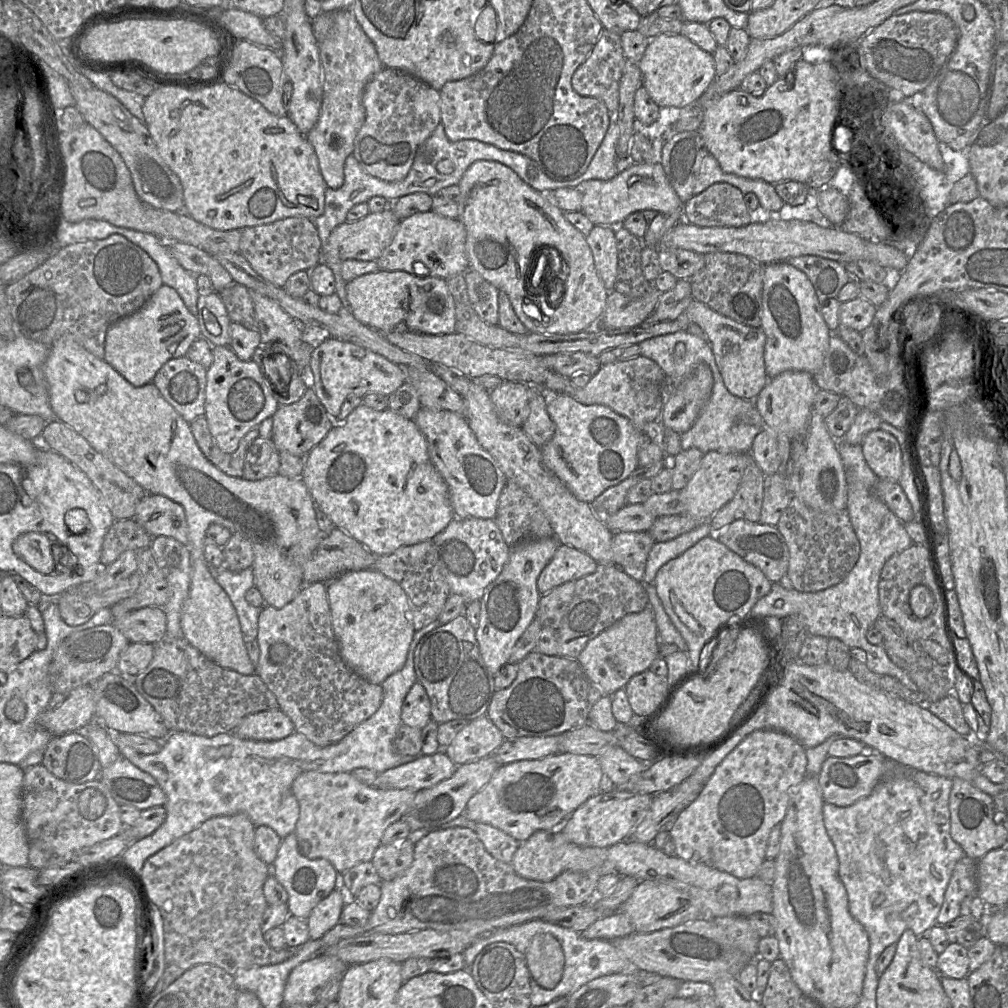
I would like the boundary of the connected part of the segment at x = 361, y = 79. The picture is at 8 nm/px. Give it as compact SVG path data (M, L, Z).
M351 7L334 13L335 19L330 33L325 40L318 43L323 97L319 118L306 134L306 139L315 150L319 169L327 187L338 189L344 183L345 160L352 154L354 139L365 121L365 109L362 104L364 88L384 66Z

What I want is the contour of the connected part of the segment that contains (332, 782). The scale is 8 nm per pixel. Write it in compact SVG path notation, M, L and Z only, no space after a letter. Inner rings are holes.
M317 771L299 774L291 789L300 806L295 829L300 853L309 859L328 860L339 874L357 864L372 860L374 852L381 845L384 831L408 811L417 792L369 786L350 772Z

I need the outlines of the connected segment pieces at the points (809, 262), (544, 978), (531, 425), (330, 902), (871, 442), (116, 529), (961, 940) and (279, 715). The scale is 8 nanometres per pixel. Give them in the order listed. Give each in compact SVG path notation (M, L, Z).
M798 256L787 262L807 275L820 303L836 298L841 288L852 279L844 264L820 256Z
M536 934L525 957L531 978L543 989L555 988L564 969L564 954L559 941L551 934Z
M535 389L529 406L529 416L521 428L530 440L541 448L553 438L556 426L547 412L546 397L539 389Z
M335 888L311 911L307 919L309 938L321 939L328 931L340 923L341 912L349 899L354 899L344 889Z
M882 429L870 431L861 447L868 466L879 479L898 482L903 460L901 447L893 435Z
M134 519L115 520L106 533L100 563L107 567L127 550L149 548L153 537Z
M959 916L945 924L944 929L950 943L971 948L977 941L987 936L986 918L976 920L972 916Z
M276 709L245 716L232 733L243 739L274 741L286 738L295 731L291 719L282 710Z

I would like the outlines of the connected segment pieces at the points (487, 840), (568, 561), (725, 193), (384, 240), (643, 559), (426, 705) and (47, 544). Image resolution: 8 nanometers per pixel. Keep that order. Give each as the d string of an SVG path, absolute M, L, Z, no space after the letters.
M476 823L475 830L485 849L497 860L510 863L521 844L504 831L485 823Z
M560 544L538 577L538 591L544 595L561 584L594 573L597 567L598 563L587 553Z
M718 182L683 205L683 219L698 227L742 227L754 222L755 212L749 210L744 194L735 186Z
M387 207L381 212L369 213L358 221L346 221L338 225L322 246L321 263L338 263L348 259L377 261L390 244L400 221L391 208Z
M648 531L614 533L614 564L633 579L642 582L654 539Z
M416 681L402 704L402 724L422 730L431 720L431 701L425 687Z
M28 532L20 535L13 543L14 553L35 571L51 575L56 572L55 560L51 555L51 542L42 533Z

